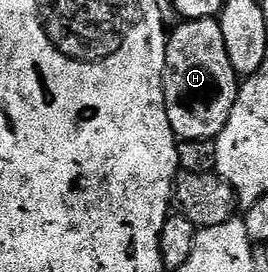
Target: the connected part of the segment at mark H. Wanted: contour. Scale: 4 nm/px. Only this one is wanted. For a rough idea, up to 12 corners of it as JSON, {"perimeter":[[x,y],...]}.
{"perimeter":[[215,16],[170,31],[163,73],[182,141],[216,139],[241,85]]}

